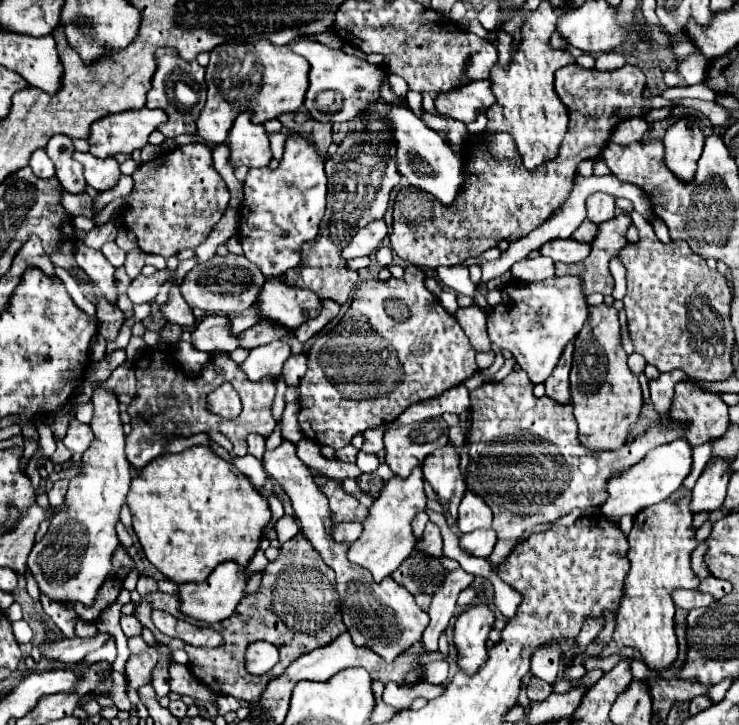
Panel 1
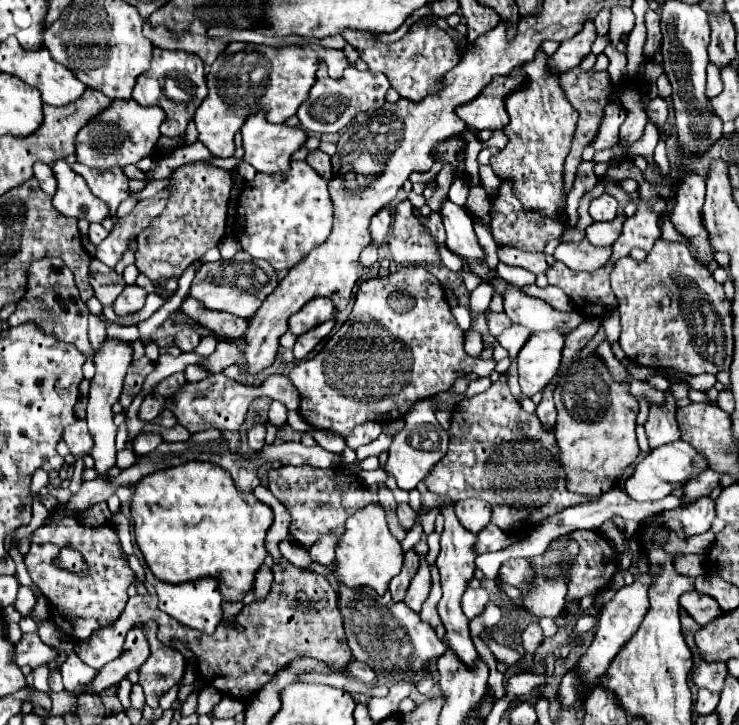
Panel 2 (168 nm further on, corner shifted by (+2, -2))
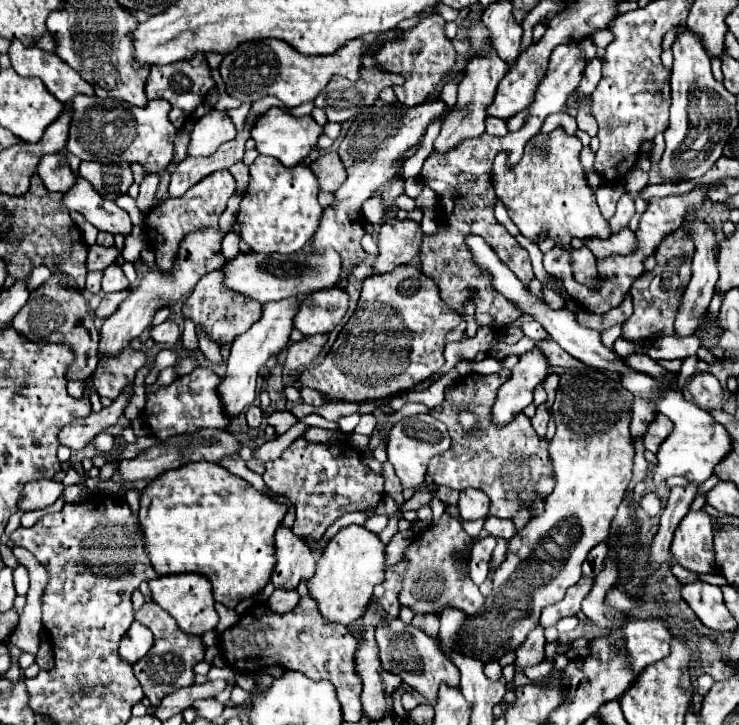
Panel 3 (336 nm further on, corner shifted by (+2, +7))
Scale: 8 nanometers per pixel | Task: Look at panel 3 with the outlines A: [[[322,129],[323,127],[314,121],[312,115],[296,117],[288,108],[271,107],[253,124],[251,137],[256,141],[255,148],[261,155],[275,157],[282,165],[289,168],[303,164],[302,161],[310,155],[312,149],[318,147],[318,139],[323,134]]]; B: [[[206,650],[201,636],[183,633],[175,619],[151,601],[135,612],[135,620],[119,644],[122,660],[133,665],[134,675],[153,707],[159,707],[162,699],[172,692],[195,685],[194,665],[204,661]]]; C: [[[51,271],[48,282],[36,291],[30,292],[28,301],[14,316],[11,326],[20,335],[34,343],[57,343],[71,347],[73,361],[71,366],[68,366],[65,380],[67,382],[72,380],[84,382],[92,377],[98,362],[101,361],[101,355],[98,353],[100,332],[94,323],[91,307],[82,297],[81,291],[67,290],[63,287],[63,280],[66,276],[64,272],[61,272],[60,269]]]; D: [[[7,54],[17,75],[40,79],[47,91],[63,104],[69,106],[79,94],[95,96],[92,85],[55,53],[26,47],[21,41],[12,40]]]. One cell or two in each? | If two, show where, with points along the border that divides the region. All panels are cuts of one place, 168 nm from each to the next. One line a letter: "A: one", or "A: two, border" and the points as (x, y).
A: one
B: two, border (135, 620), (151, 630), (154, 642), (133, 666)
C: one
D: one

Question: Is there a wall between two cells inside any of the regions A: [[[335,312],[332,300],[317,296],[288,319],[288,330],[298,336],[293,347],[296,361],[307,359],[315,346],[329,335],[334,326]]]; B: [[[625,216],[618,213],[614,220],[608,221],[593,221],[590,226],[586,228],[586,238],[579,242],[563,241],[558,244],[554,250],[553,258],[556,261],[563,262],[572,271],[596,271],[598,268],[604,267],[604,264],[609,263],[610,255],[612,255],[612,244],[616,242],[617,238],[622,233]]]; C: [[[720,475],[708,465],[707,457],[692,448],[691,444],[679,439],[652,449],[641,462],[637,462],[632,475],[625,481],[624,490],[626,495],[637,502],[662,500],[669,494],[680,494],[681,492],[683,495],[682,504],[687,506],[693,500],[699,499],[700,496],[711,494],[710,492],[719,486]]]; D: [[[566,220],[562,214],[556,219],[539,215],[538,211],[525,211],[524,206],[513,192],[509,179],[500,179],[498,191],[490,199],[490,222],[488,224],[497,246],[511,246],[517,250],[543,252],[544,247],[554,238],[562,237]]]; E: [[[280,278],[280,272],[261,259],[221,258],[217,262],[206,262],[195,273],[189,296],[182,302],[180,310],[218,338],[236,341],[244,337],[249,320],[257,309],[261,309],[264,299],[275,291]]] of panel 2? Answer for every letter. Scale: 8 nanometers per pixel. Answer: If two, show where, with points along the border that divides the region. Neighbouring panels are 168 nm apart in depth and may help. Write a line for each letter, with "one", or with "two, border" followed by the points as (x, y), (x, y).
A: two, border (332, 319), (330, 318), (322, 323), (318, 323), (298, 336)
B: two, border (584, 239), (595, 245), (610, 247)
C: two, border (708, 466), (696, 473), (682, 487), (681, 492)
D: one
E: two, border (189, 295), (209, 309), (226, 311), (243, 317), (248, 321)

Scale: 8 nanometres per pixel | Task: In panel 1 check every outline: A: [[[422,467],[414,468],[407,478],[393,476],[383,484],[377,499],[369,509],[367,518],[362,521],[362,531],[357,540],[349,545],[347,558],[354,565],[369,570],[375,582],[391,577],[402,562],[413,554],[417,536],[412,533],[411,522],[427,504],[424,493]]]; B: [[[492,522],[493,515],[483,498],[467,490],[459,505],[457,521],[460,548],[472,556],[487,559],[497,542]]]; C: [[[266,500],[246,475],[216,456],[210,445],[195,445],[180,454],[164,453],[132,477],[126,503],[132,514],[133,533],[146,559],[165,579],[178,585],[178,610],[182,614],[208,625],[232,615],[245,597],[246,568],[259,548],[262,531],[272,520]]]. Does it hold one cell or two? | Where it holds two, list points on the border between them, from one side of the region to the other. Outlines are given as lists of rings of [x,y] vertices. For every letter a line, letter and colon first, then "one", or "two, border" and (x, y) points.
A: one
B: two, border (491, 527), (473, 529), (460, 534)
C: two, border (245, 570), (240, 569), (232, 561), (222, 561), (202, 581), (185, 582), (178, 585)

